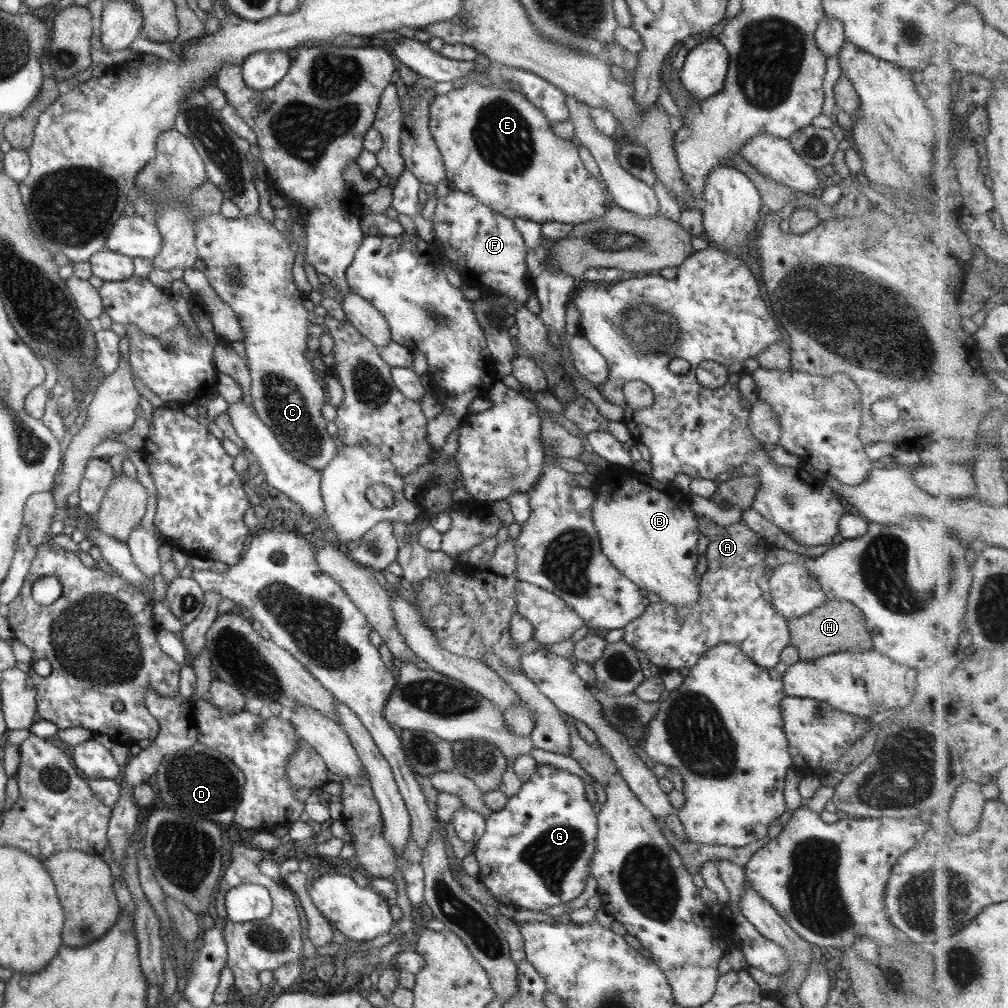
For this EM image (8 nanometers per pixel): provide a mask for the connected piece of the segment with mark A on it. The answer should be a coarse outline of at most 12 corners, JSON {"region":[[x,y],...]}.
{"region":[[694,516],[707,538],[699,600],[651,601],[622,640],[661,672],[727,642],[773,669],[757,579],[774,541]]}

